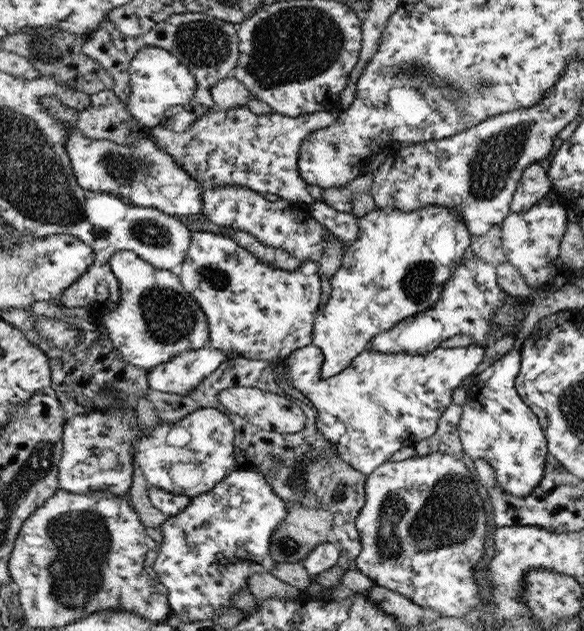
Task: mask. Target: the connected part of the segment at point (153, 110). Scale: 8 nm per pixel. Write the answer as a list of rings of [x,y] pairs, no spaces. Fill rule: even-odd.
[[[146,47],[133,59],[131,65],[131,83],[133,94],[128,108],[141,125],[153,129],[163,124],[169,109],[176,105],[185,105],[195,98],[197,82],[195,75],[179,57],[163,47]]]

